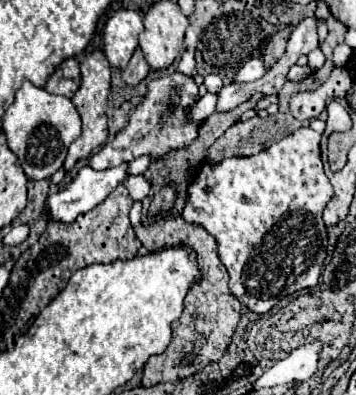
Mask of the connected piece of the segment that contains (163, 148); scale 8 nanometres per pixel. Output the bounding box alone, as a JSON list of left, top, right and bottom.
[87,72,199,170]

